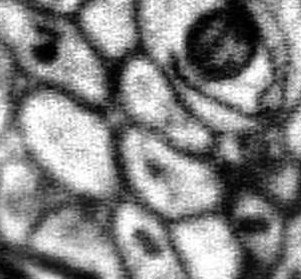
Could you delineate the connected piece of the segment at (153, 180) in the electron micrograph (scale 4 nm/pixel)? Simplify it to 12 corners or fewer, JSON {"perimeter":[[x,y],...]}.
{"perimeter":[[151,130],[120,138],[133,197],[162,218],[198,216],[198,160]]}

